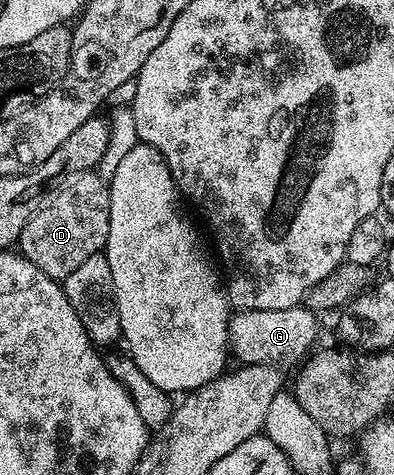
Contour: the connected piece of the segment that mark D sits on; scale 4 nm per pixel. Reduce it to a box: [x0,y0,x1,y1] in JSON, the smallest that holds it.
[18,170,110,281]

